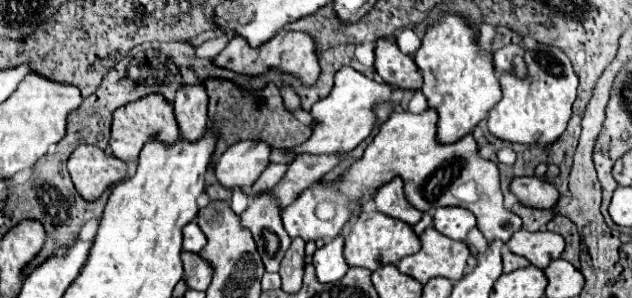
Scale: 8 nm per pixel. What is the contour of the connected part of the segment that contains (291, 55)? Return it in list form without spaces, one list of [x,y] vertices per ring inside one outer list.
[[[280,30],[272,40],[268,40],[268,44],[264,44],[264,48],[248,48],[248,44],[244,44],[244,40],[240,40],[238,36],[232,36],[230,42],[226,44],[226,48],[214,58],[214,64],[218,68],[228,68],[228,70],[232,70],[236,74],[244,74],[244,76],[262,76],[270,68],[276,68],[286,74],[292,74],[304,86],[312,86],[318,80],[318,72],[320,72],[318,56],[314,54],[314,40],[304,32],[284,32],[284,30]]]

